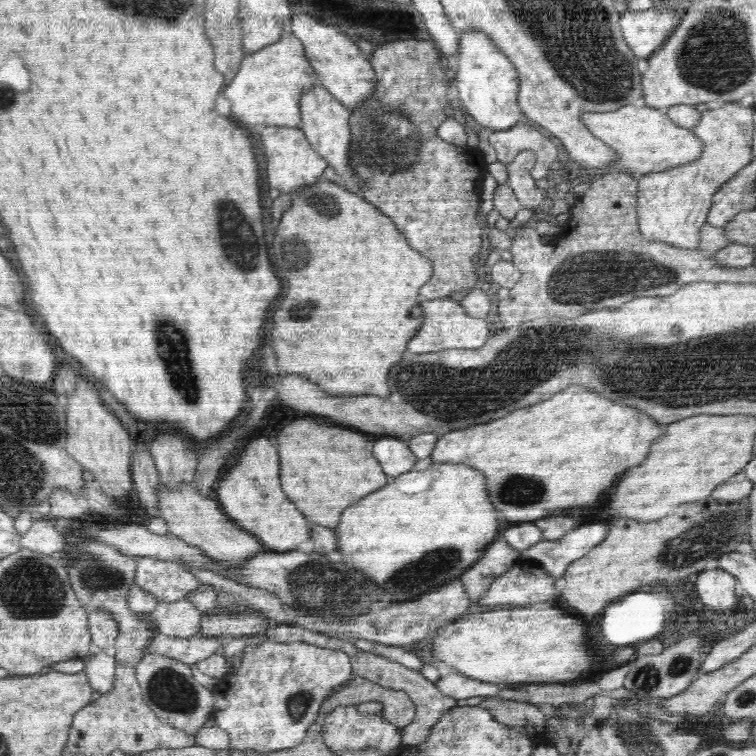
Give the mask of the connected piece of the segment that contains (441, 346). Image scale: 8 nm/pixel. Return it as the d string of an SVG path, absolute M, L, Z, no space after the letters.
M444 297L432 300L422 300L420 304L423 312L423 323L418 329L416 338L412 338L407 344L407 353L426 354L440 352L441 350L463 348L477 349L494 334L495 328L488 325L485 319L470 316L458 301Z

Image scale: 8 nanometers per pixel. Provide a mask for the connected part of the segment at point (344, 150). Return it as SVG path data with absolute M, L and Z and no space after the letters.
M314 86L304 89L299 100L302 126L300 129L306 135L312 148L329 166L340 175L343 186L356 193L363 187L363 180L358 178L348 166L348 146L351 143L350 127L348 127L349 110L330 94L324 87Z

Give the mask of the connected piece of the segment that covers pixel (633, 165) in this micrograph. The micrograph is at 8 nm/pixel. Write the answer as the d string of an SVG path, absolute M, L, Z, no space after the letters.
M643 103L626 105L618 110L582 113L579 116L586 129L607 144L617 157L615 162L624 172L636 172L641 176L668 170L692 162L703 153L703 144L690 129L676 126L668 118L666 110L646 106Z

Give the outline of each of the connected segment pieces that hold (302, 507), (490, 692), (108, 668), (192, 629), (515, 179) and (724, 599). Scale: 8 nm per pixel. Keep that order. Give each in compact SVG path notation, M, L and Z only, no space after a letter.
M296 418L280 430L276 436L280 452L280 481L282 491L294 503L296 509L305 514L312 525L324 526L334 530L340 515L348 506L360 501L364 496L380 490L390 478L384 473L378 460L368 450L368 440L364 434L344 430L338 426L320 424L314 418Z
M459 672L441 676L435 685L442 694L457 700L474 698L474 696L494 697L506 686L506 684L476 680Z
M98 650L98 653L83 663L83 671L93 690L98 690L103 695L113 689L117 664L115 657Z
M180 599L172 604L158 603L155 610L145 615L145 618L157 633L176 638L192 638L198 635L202 616L203 613L192 602Z
M523 150L515 156L508 168L508 186L514 191L523 208L535 209L542 204L545 196L531 177L532 167L536 164L536 153Z
M714 566L697 574L696 592L700 596L700 602L722 614L737 607L740 590L736 576Z

